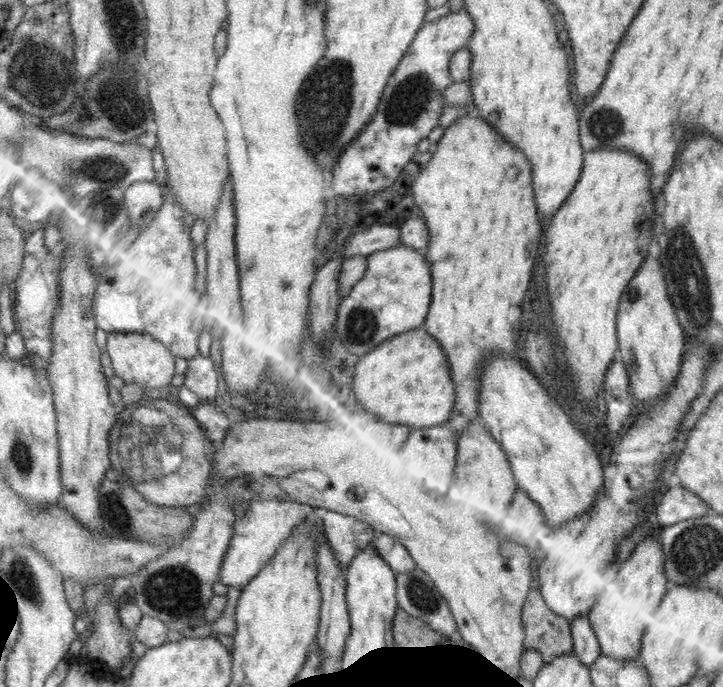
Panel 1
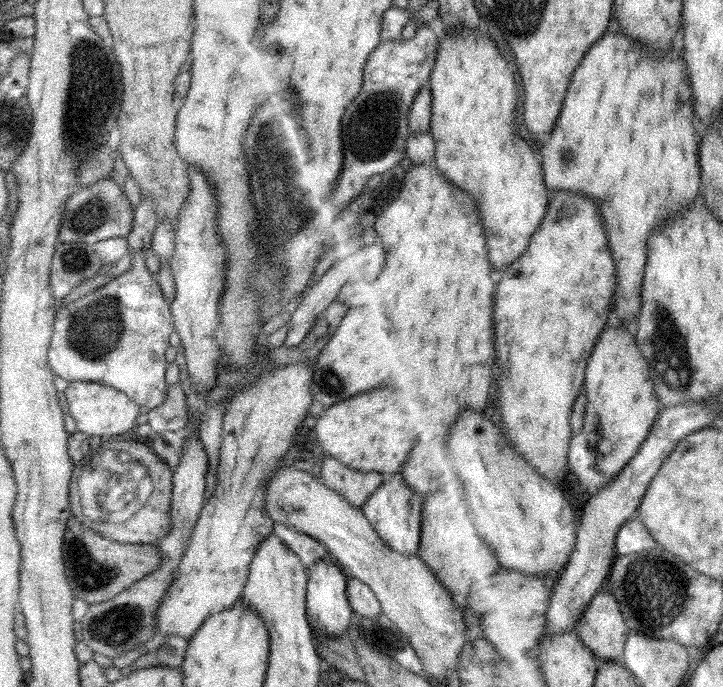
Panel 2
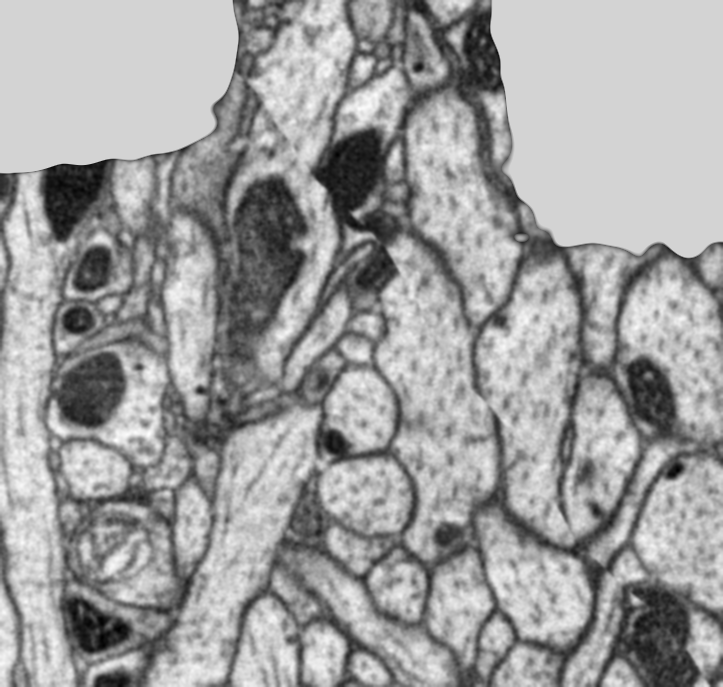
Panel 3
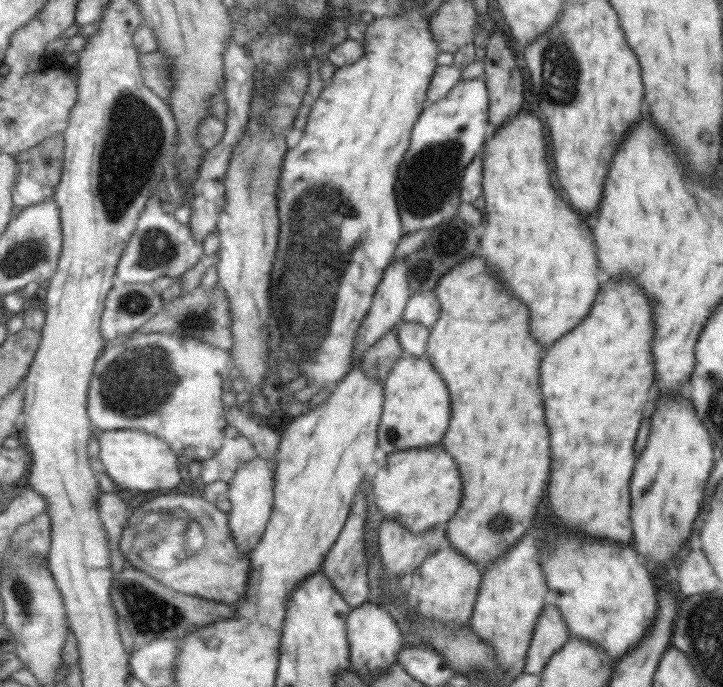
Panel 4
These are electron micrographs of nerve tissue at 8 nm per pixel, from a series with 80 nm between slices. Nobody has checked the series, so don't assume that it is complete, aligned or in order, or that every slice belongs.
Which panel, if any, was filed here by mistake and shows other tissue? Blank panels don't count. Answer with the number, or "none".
none

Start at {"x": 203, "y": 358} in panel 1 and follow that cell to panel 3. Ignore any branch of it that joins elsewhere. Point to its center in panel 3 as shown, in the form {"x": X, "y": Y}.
{"x": 172, "y": 470}

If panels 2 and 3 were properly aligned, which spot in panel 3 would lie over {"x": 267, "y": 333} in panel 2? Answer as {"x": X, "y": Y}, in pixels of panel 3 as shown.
{"x": 259, "y": 384}

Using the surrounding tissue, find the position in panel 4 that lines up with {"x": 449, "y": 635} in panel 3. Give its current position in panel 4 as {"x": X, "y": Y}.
{"x": 499, "y": 624}

